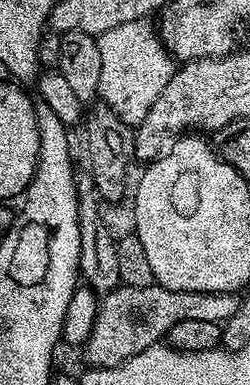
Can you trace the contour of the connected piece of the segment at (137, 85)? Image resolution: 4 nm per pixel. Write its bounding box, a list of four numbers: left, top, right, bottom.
[96,20,176,126]

